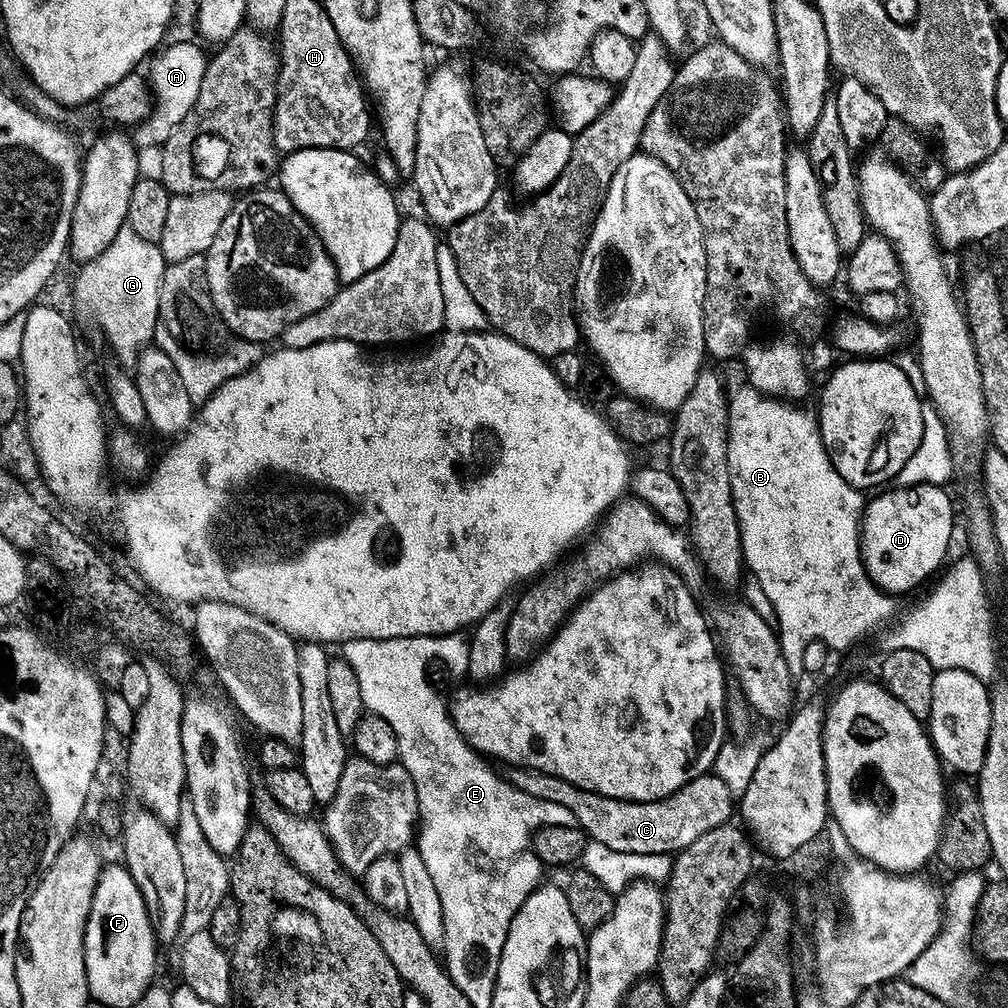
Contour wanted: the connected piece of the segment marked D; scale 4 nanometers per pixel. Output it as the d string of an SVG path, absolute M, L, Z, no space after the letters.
M931 482L913 488L885 491L869 503L862 517L862 559L864 571L881 590L900 598L903 592L912 592L923 580L945 567L952 531L958 528L958 512L952 509L952 500Z

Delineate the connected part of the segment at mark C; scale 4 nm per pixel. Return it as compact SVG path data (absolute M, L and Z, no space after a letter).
M512 768L509 773L506 776L508 783L544 802L566 806L566 810L574 814L576 824L584 827L592 835L591 839L595 843L606 846L618 854L624 854L627 858L668 855L671 857L673 854L685 852L690 846L694 846L694 842L698 842L698 838L702 838L702 834L710 834L710 830L721 828L733 819L734 799L722 778L715 774L699 776L683 790L675 792L665 800L653 804L631 804L625 800L615 800L587 792L545 772Z

